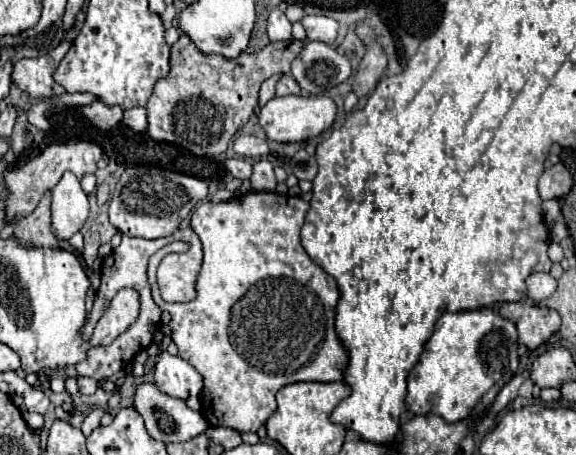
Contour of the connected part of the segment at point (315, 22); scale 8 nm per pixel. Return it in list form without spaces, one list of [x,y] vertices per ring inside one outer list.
[[[304,16],[300,22],[308,34],[308,40],[318,40],[326,44],[332,44],[336,40],[338,32],[336,20],[330,20],[328,16]]]

